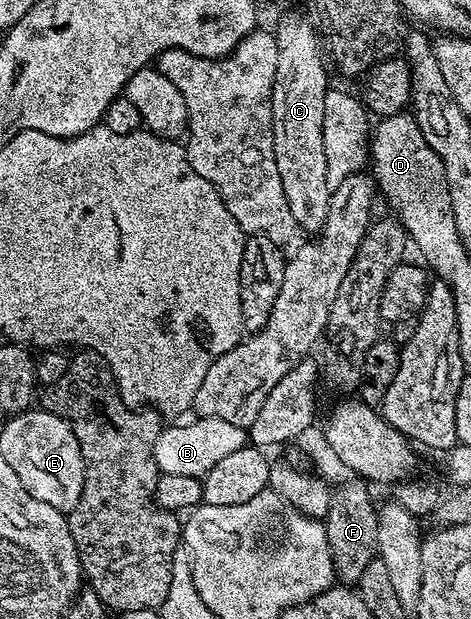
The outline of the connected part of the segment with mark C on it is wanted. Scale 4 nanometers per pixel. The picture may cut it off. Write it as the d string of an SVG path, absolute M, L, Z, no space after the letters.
M288 16L281 22L277 28L274 28L276 37L276 45L278 46L278 70L274 72L274 90L272 91L272 133L274 134L274 162L278 162L278 174L282 174L282 191L286 194L286 202L290 206L290 214L294 214L294 222L297 229L301 233L312 232L308 234L319 234L322 226L326 222L326 214L330 210L330 198L332 197L332 189L328 186L326 178L326 146L322 142L322 130L324 129L324 102L326 94L330 91L328 84L328 70L324 66L326 64L326 56L320 53L320 40L316 37L316 32L312 29L312 24L304 16Z

